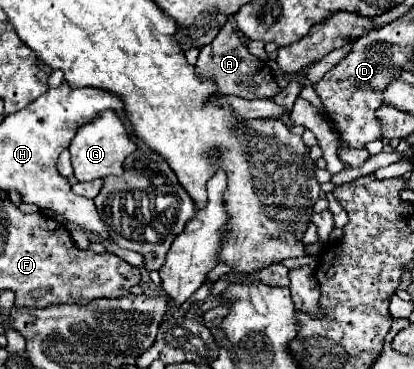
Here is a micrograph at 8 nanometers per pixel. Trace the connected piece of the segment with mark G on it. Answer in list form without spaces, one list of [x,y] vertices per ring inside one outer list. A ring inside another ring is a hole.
[[[109,110],[109,112],[101,114],[99,118],[95,118],[93,122],[87,122],[85,126],[81,126],[81,130],[71,140],[69,152],[71,152],[71,164],[75,170],[75,178],[79,182],[91,182],[91,180],[105,178],[111,174],[121,176],[125,158],[129,154],[133,154],[135,150],[137,150],[137,146],[131,140],[123,120],[117,116],[117,112]]]

